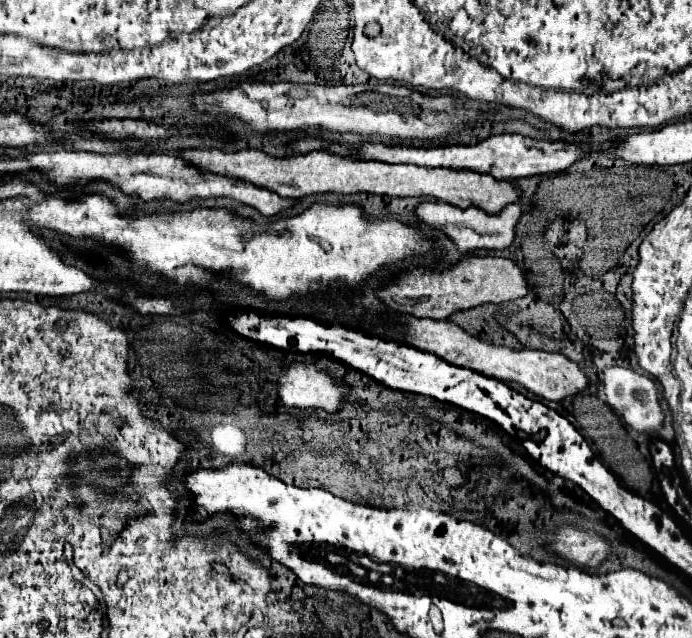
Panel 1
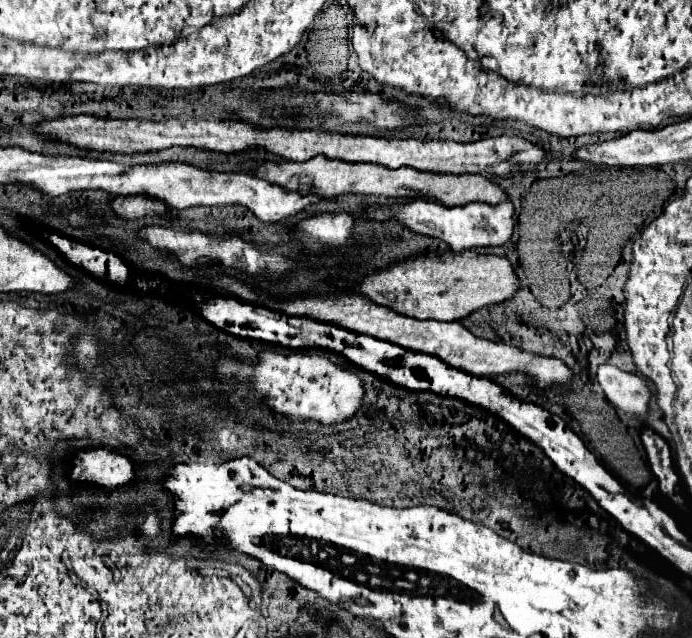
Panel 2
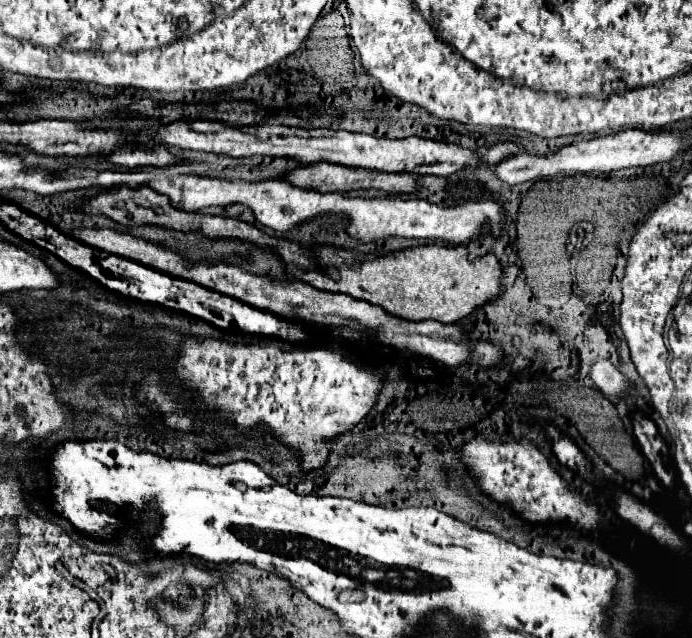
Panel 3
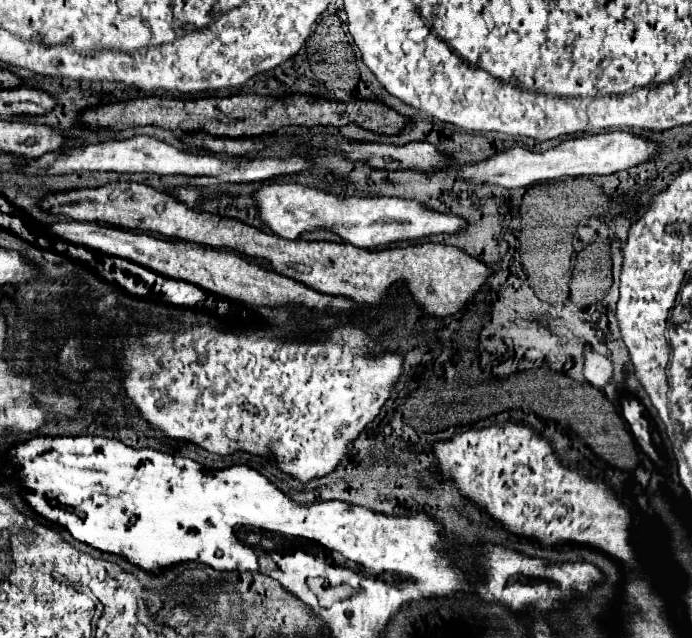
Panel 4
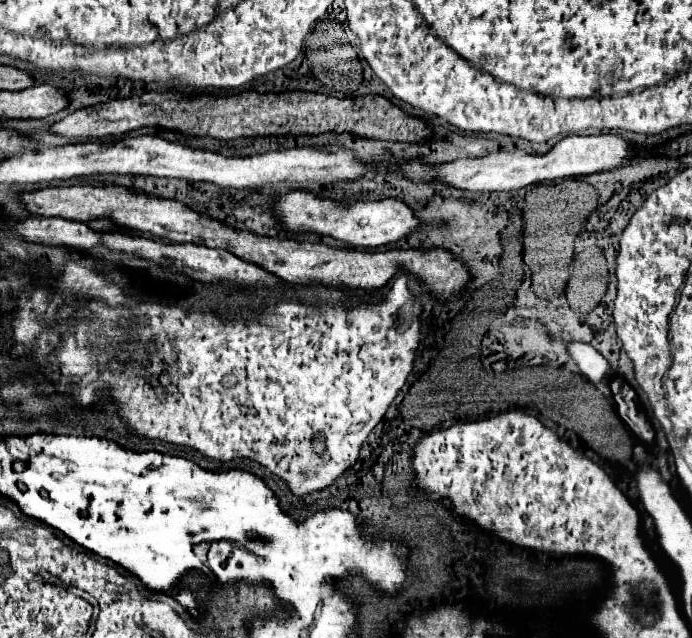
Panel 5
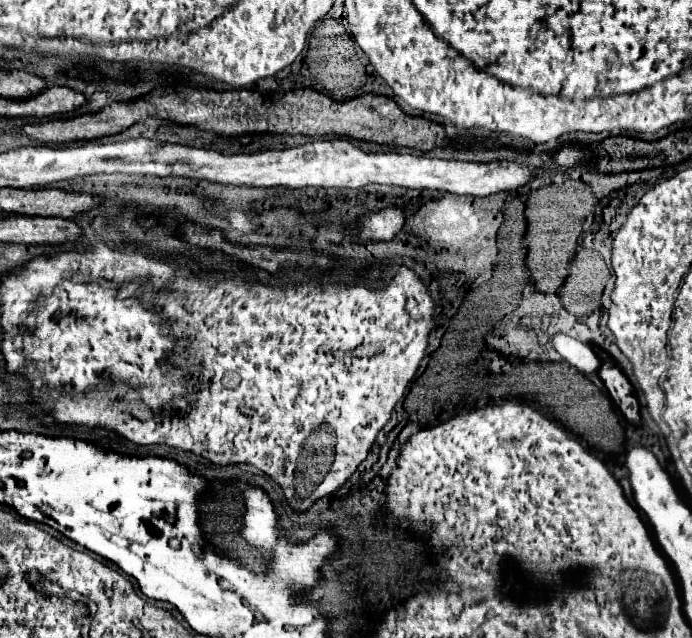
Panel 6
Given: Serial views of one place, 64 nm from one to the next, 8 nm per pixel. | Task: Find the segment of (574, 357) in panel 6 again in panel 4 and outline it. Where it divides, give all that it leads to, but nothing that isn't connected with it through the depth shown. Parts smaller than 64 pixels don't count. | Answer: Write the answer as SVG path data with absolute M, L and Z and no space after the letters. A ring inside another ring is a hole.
M584 350L584 378L596 388L604 388L612 380L612 362L594 350Z

